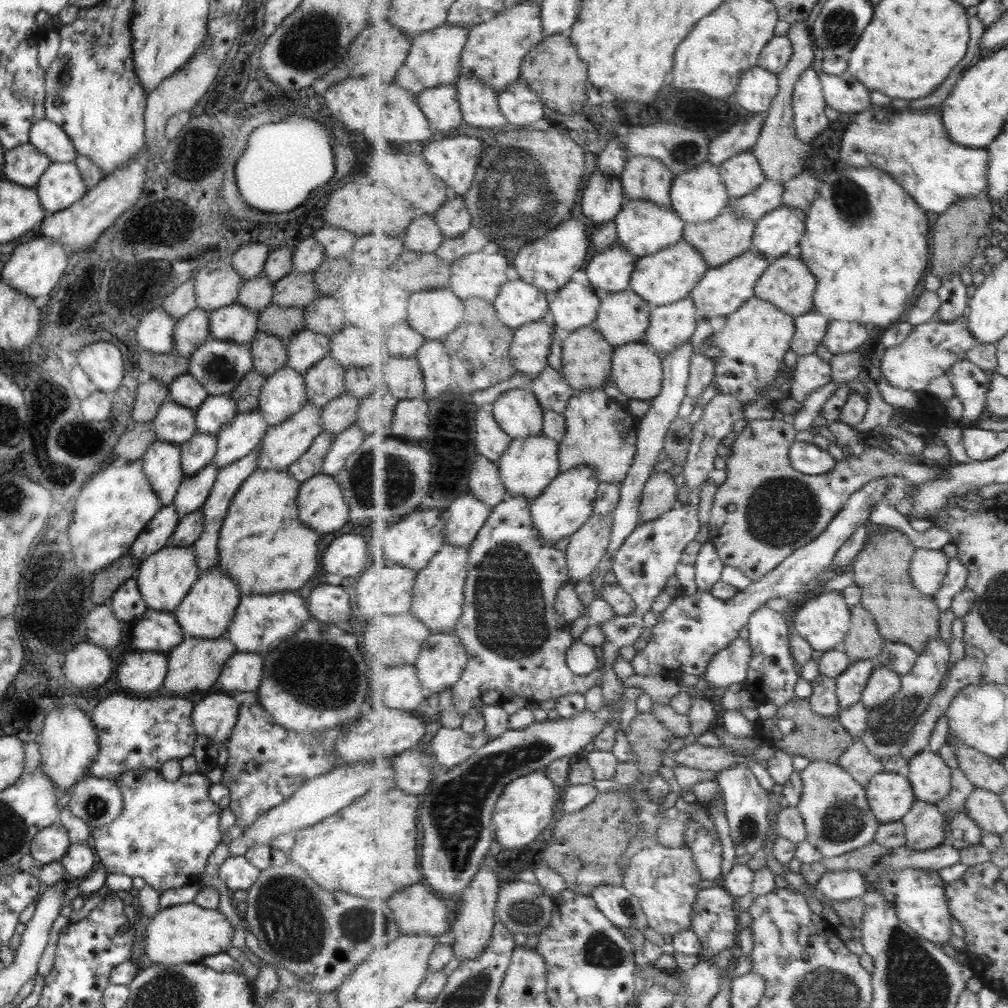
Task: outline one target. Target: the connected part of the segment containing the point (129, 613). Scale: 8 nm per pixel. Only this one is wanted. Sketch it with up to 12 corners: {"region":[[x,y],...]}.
{"region":[[135,577],[125,580],[107,601],[123,624],[148,609]]}

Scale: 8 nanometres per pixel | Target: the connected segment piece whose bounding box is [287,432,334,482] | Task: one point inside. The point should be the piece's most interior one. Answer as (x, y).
(309, 464)

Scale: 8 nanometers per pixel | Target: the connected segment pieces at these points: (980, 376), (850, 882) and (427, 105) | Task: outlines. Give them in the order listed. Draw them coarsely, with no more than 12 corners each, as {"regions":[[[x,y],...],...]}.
{"regions":[[[958,360],[947,376],[963,404],[962,432],[986,410],[992,376]],[[827,871],[816,886],[833,901],[862,897],[864,872]],[[458,88],[425,89],[416,101],[429,124],[451,132],[469,128]]]}

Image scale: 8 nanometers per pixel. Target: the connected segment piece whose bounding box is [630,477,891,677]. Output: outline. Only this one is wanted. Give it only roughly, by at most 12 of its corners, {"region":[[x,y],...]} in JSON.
{"region":[[853,494],[819,537],[726,601],[676,597],[630,660],[644,677],[698,677],[772,598],[802,594],[886,502]]}

